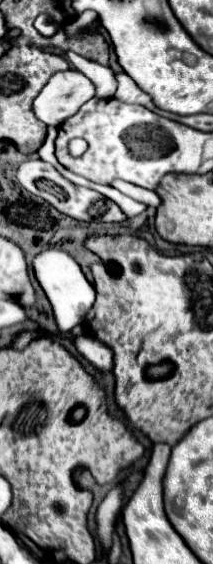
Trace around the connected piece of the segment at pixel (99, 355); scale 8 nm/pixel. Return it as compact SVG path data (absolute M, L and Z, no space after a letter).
M91 335L75 337L75 347L97 369L101 369L101 371L111 371L113 369L111 349L107 349L107 345L103 345L101 341L95 341L95 337L91 337Z

